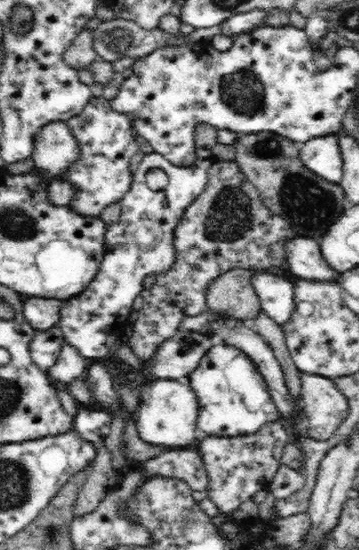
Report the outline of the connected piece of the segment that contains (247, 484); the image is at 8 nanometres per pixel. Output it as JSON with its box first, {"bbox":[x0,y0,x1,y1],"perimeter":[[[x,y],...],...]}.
{"bbox":[197,421,290,522],"perimeter":[[[278,421],[264,424],[255,434],[237,437],[200,435],[198,439],[199,447],[197,452],[205,463],[206,473],[209,479],[209,488],[205,490],[207,492],[207,499],[211,500],[217,506],[217,516],[226,518],[225,522],[229,522],[229,520],[235,521],[231,519],[231,516],[241,503],[251,499],[259,490],[265,491],[268,489],[269,484],[273,481],[273,476],[275,476],[279,466],[282,464],[283,450],[288,442],[290,442],[285,426]]]}

